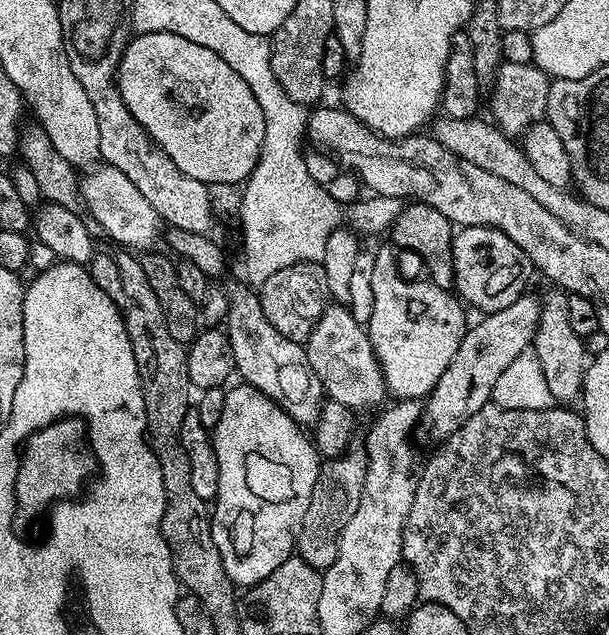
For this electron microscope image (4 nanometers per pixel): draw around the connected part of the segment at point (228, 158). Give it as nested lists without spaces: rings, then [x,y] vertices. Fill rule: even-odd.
[[[143,31],[135,34],[130,42],[126,44],[126,51],[118,66],[118,92],[124,101],[124,105],[132,113],[134,120],[145,129],[156,146],[161,147],[162,152],[176,165],[180,173],[186,175],[186,169],[244,169],[244,159],[258,159],[262,153],[262,142],[266,136],[264,125],[264,109],[260,109],[260,101],[256,101],[256,93],[248,89],[248,81],[224,61],[212,49],[204,49],[204,45],[196,45],[196,41],[188,41],[188,37],[180,37],[176,33],[167,31]]]

